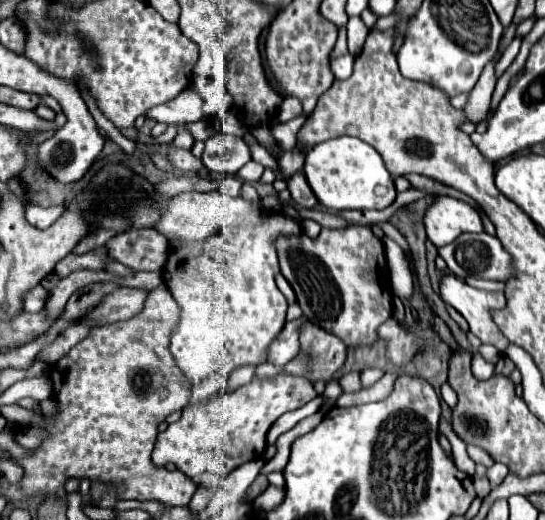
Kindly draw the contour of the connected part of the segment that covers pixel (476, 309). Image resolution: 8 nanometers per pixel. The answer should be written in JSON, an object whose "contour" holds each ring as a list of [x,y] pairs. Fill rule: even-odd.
{"contour":[[[445,275],[441,279],[441,299],[455,307],[469,323],[469,329],[481,343],[495,345],[501,353],[511,345],[507,337],[503,337],[501,329],[493,321],[493,311],[503,309],[505,295],[489,293],[475,287],[469,287],[463,279],[455,275]]]}

